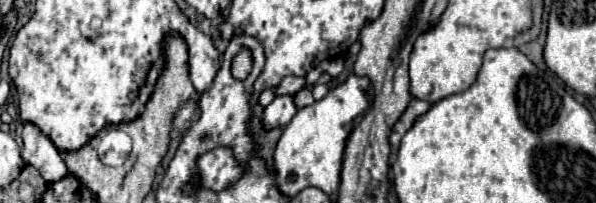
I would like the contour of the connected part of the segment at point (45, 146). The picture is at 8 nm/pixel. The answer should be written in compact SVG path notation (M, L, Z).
M25 123L25 127L23 127L21 157L25 163L37 167L41 177L47 183L57 181L67 175L67 167L65 167L65 161L61 159L59 149L33 123Z

